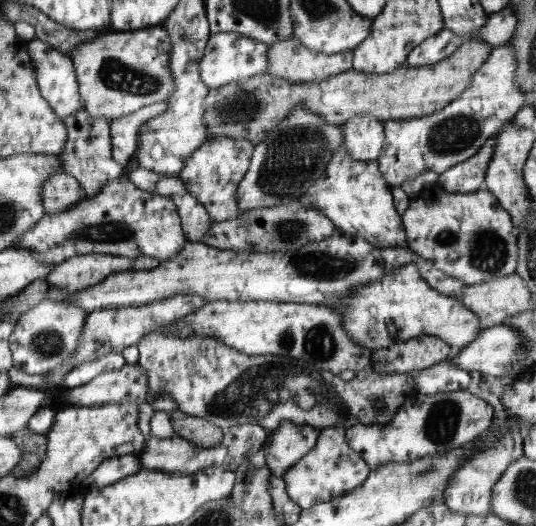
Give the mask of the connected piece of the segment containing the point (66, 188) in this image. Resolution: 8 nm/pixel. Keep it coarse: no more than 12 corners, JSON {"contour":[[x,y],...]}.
{"contour":[[64,170],[44,185],[45,212],[69,209],[85,196]]}

